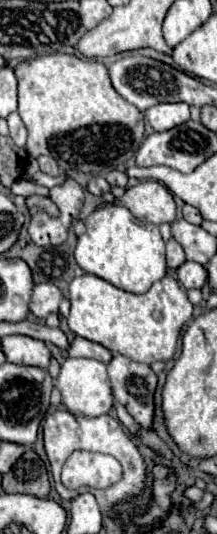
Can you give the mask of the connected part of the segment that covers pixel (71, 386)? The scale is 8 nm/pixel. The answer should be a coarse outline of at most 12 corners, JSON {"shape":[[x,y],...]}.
{"shape":[[67,358],[55,386],[71,414],[113,406],[107,366]]}

